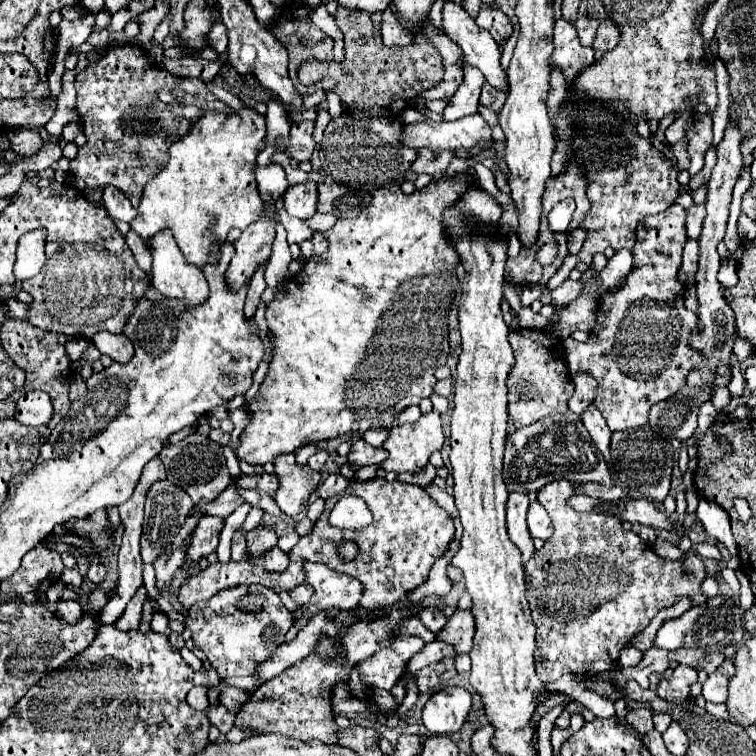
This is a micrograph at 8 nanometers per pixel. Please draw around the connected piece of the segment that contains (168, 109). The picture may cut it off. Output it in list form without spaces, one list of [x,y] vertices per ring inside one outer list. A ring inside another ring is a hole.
[[[138,44],[108,46],[108,50],[104,50],[98,62],[92,62],[82,74],[76,76],[76,92],[78,92],[76,108],[80,112],[80,120],[82,120],[88,142],[78,148],[78,156],[70,162],[70,172],[76,178],[84,180],[88,188],[100,188],[106,184],[116,186],[118,190],[126,194],[126,198],[132,202],[134,208],[140,206],[146,182],[166,166],[170,158],[168,154],[170,146],[188,134],[190,124],[206,110],[218,110],[218,112],[230,110],[226,104],[216,100],[216,96],[204,86],[202,80],[192,78],[192,76],[182,78],[182,76],[162,70],[150,58],[148,50]],[[160,88],[168,88],[174,94],[172,104],[160,102],[158,98]]]

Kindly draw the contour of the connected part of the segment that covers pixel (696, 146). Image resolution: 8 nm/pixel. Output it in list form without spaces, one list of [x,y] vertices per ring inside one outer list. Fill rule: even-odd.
[[[698,116],[696,122],[690,126],[686,132],[688,140],[688,156],[690,156],[690,176],[698,174],[704,166],[704,154],[708,146],[712,144],[712,118],[708,116]]]

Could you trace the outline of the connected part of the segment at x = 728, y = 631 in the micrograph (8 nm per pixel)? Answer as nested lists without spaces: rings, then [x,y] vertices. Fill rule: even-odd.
[[[718,594],[714,598],[708,598],[702,606],[692,606],[688,612],[684,612],[678,618],[666,620],[654,640],[656,648],[674,652],[678,648],[696,648],[702,652],[722,652],[728,658],[736,654],[736,648],[744,642],[744,610],[740,606],[734,606],[734,600]]]

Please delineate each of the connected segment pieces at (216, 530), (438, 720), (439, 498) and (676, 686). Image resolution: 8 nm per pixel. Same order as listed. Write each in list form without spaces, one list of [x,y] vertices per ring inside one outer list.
[[[202,516],[198,522],[198,528],[192,534],[192,542],[188,546],[188,566],[190,562],[208,556],[210,552],[216,550],[218,540],[220,540],[220,532],[224,528],[224,518],[216,518],[216,516]]]
[[[446,686],[426,702],[422,722],[432,734],[454,734],[462,728],[470,708],[472,696],[466,688]]]
[[[428,484],[426,486],[426,492],[430,494],[430,498],[438,504],[438,506],[442,506],[448,514],[450,514],[450,508],[456,508],[456,504],[454,504],[454,498],[448,494],[448,492],[444,492],[444,490],[440,490],[438,486],[434,486],[434,484]]]
[[[678,664],[670,676],[662,678],[656,694],[668,702],[682,702],[690,696],[690,686],[698,680],[698,672],[690,666]]]

